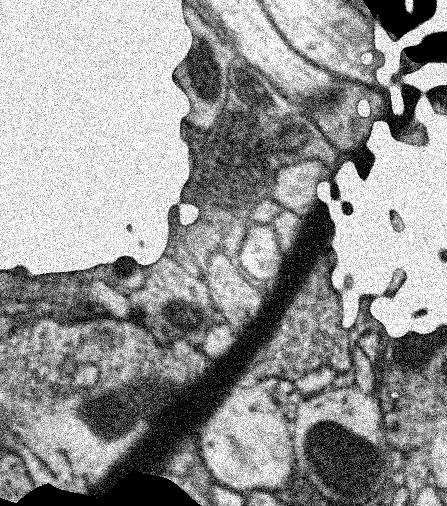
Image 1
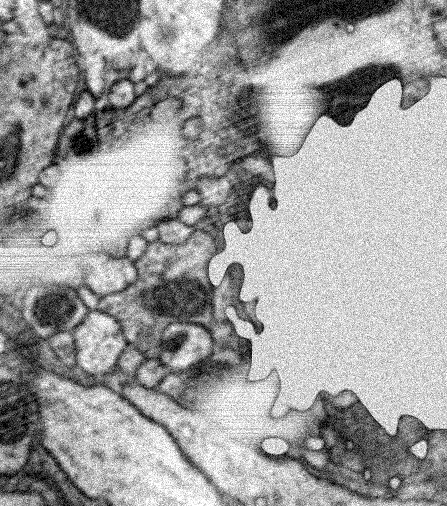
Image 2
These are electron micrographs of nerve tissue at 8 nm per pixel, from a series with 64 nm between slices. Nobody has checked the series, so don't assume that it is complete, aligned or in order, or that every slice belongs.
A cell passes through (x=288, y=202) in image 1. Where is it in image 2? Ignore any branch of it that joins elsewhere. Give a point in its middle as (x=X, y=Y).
(x=183, y=346)

